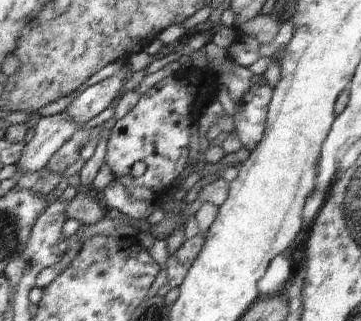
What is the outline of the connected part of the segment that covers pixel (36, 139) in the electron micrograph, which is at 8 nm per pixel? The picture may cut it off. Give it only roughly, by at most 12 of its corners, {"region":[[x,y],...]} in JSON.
{"region":[[67,112],[40,116],[35,135],[16,163],[23,175],[49,158],[81,129]]}

